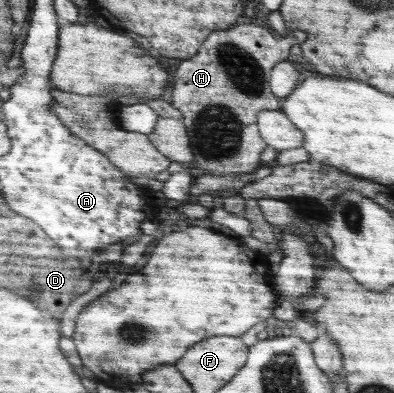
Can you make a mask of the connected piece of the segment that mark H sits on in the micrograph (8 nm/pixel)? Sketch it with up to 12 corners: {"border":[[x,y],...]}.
{"border":[[211,33],[172,77],[193,161],[253,172],[296,37]]}

